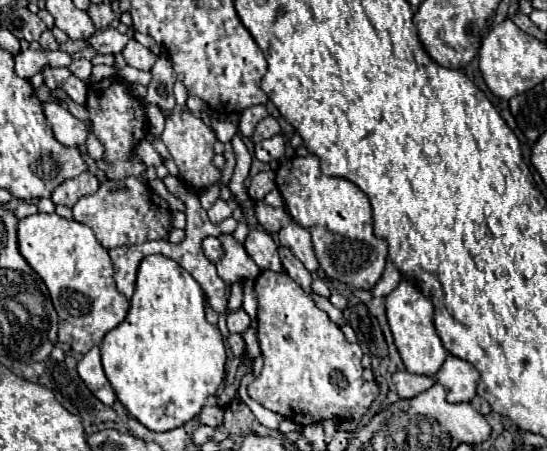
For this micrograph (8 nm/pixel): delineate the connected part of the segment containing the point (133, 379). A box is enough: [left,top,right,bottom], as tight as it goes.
[101,255,225,433]

